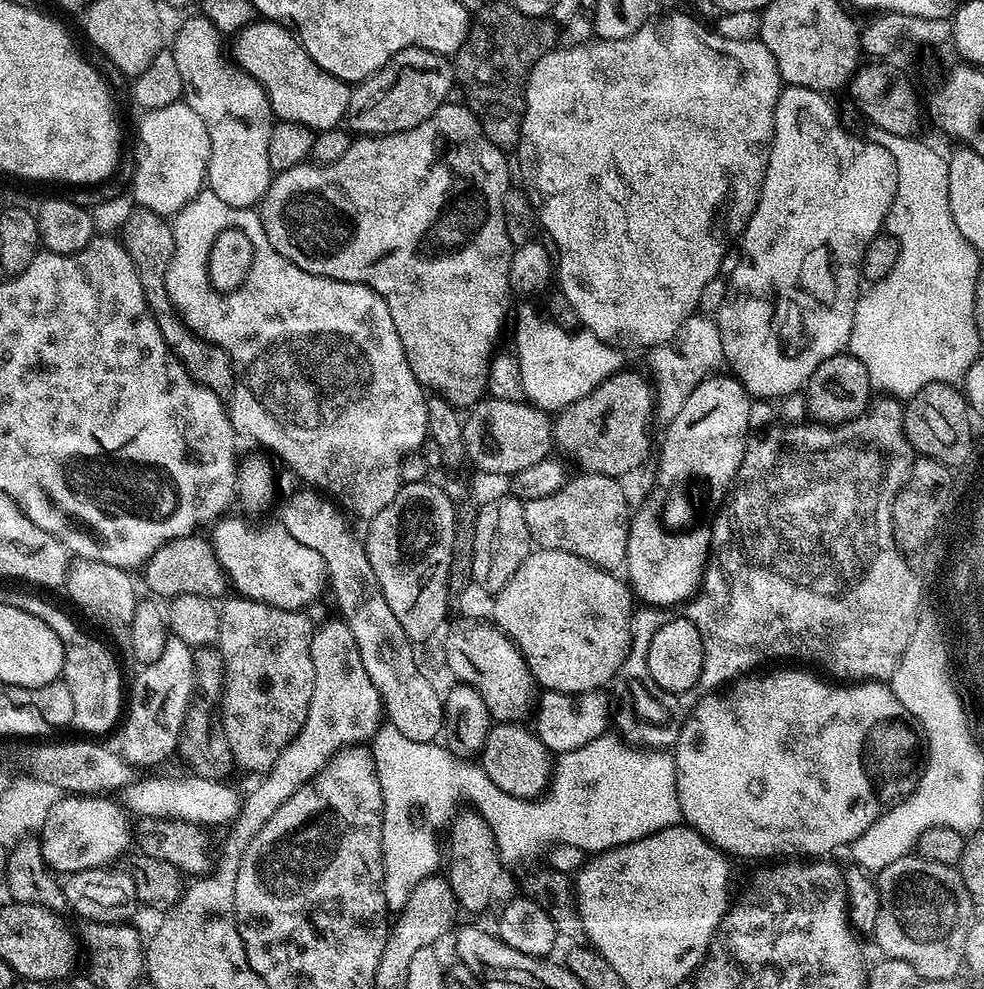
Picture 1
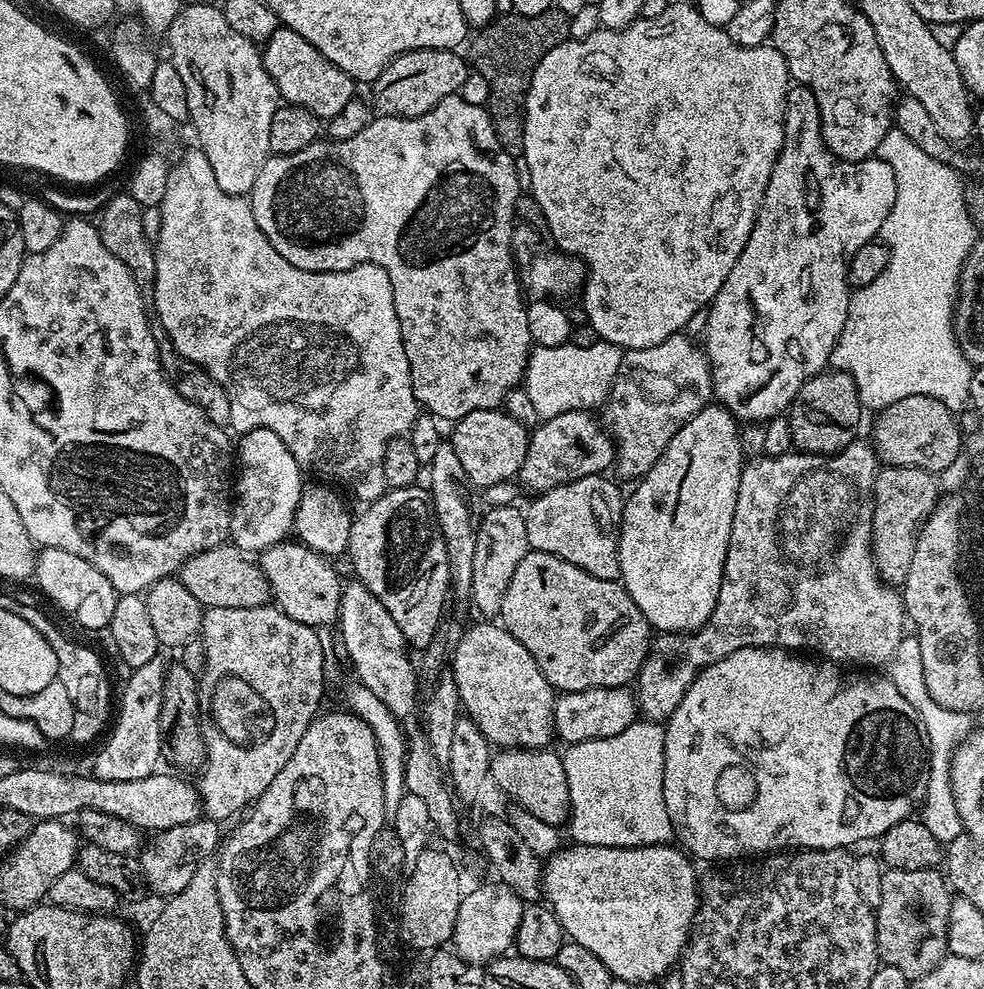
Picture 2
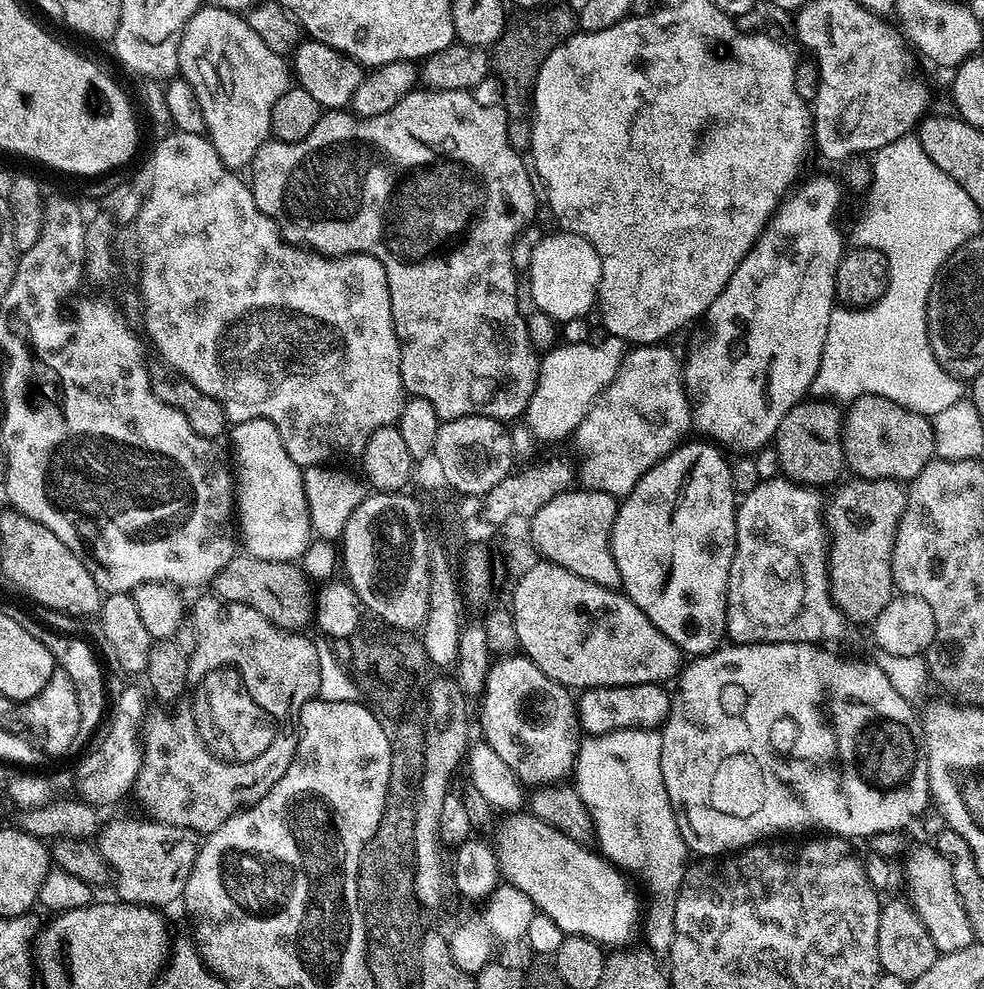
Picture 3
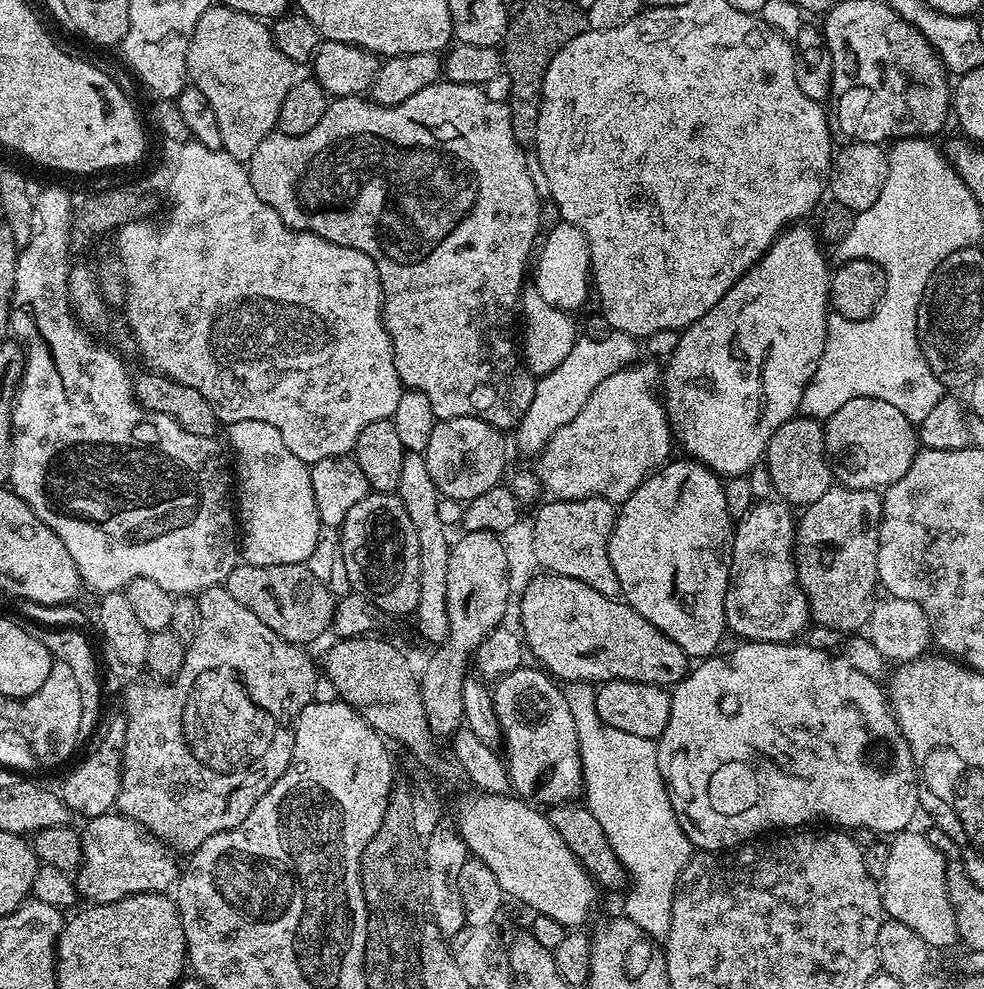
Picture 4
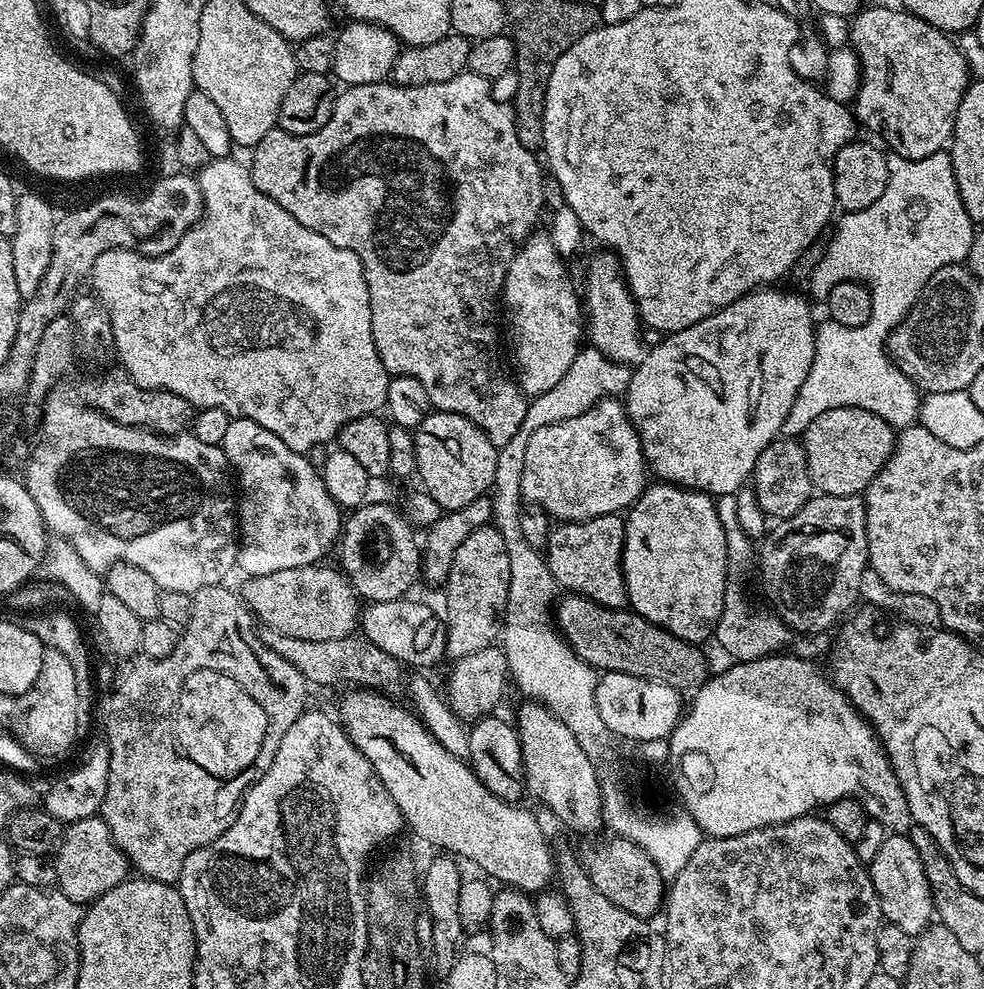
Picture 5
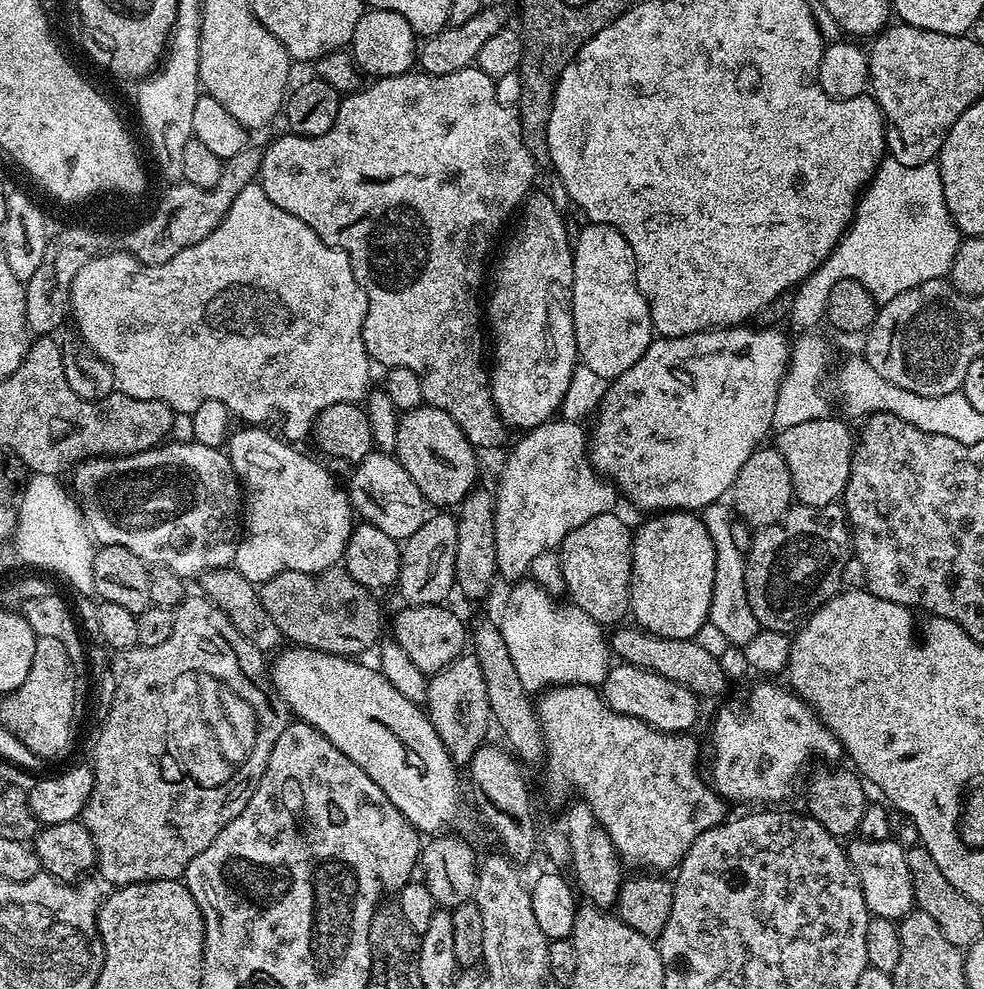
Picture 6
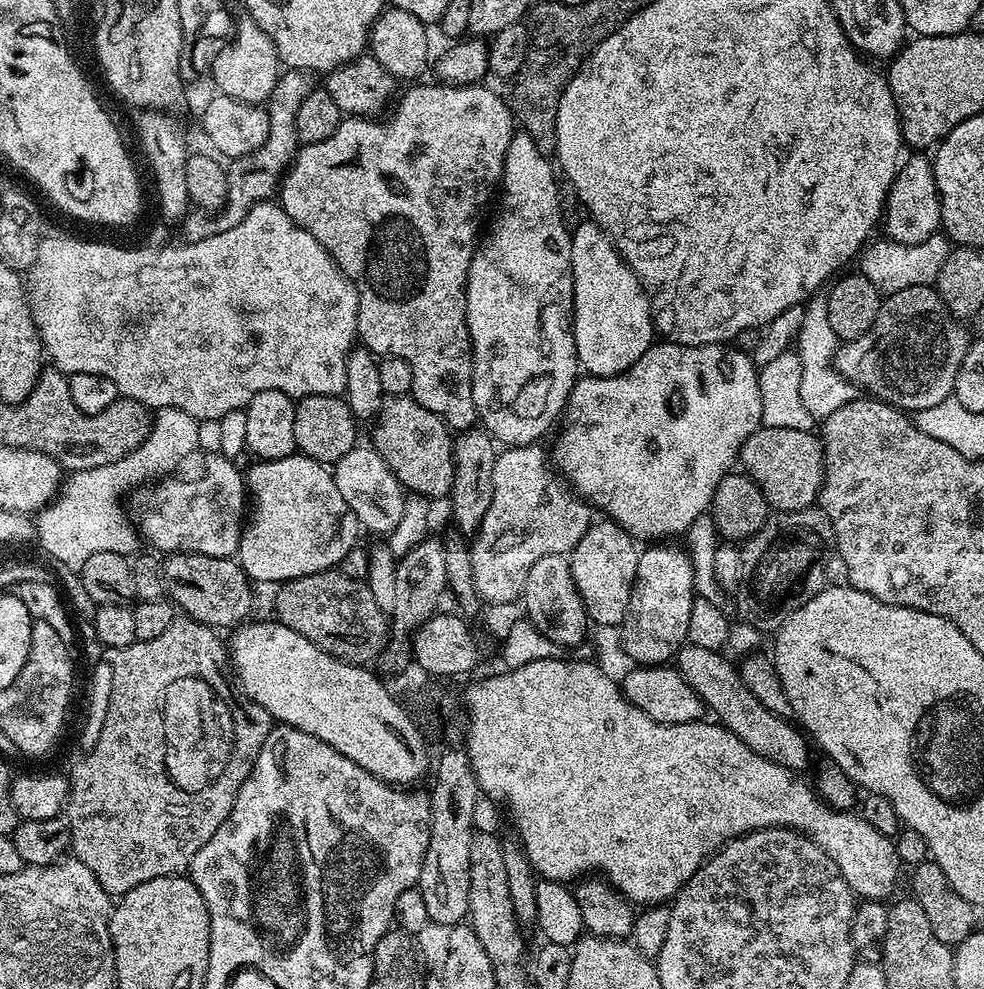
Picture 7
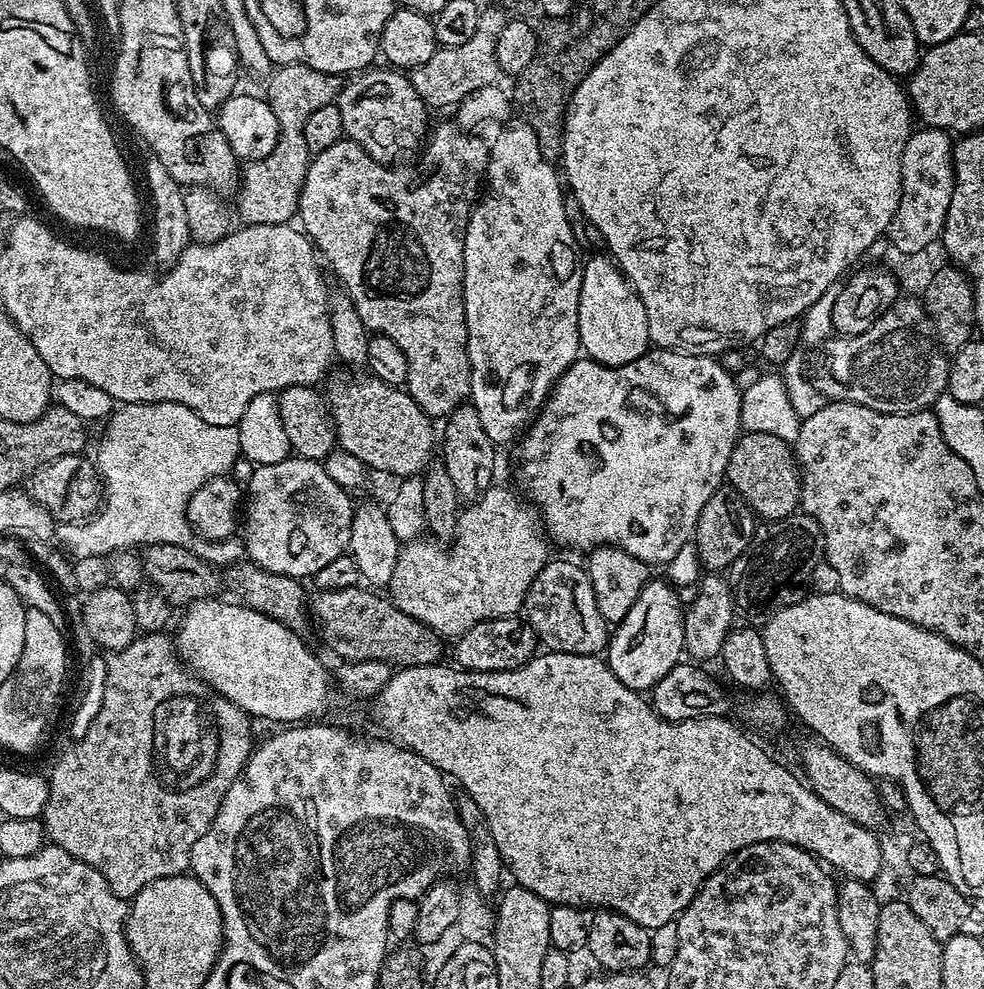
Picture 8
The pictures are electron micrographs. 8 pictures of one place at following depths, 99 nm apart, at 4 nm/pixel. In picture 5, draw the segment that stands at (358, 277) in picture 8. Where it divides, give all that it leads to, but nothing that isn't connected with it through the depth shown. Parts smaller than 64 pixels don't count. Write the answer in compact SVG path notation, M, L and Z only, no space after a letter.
M467 70L459 72L454 78L450 78L450 82L434 82L426 86L398 86L391 82L381 82L378 84L367 84L366 86L354 86L353 88L345 87L343 89L344 92L341 91L337 95L334 102L334 110L330 114L330 122L326 122L326 126L322 126L322 130L318 130L314 134L295 136L289 132L283 132L279 126L273 128L271 132L266 134L266 138L262 138L260 144L251 149L250 156L252 156L252 160L250 159L250 167L254 186L258 186L258 190L262 190L262 194L266 194L266 198L278 202L278 206L282 206L282 210L286 210L286 214L298 218L298 222L302 222L302 226L306 226L310 230L330 238L330 242L334 242L334 246L342 246L346 250L358 254L358 258L364 267L364 277L366 278L366 286L370 294L370 330L374 334L374 346L378 350L378 358L382 358L384 369L392 376L418 378L418 382L422 382L422 386L426 386L426 394L430 397L430 402L435 411L462 414L462 418L470 418L470 422L474 422L474 426L481 428L486 434L486 438L490 438L492 445L496 449L500 449L502 446L506 446L506 442L510 442L510 438L514 438L514 433L521 428L522 418L526 418L529 397L525 396L524 391L522 391L519 384L516 383L509 373L508 376L504 373L504 368L500 365L500 340L496 337L496 308L498 312L498 305L501 303L504 290L506 270L510 266L514 254L524 245L525 240L532 235L534 229L539 225L536 223L540 220L540 207L544 204L545 173L542 171L542 164L538 159L537 153L533 149L522 146L522 142L518 142L518 130L514 130L514 114L512 113L511 103L504 101L503 104L502 101L495 100L492 97L492 88L494 88L493 81L482 78L478 74Z

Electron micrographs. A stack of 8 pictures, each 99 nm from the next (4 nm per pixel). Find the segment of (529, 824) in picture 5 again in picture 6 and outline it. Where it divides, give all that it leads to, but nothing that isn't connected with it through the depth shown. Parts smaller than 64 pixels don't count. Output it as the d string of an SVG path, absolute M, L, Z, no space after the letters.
M288 646L283 650L275 653L276 661L273 659L270 664L270 683L276 693L287 704L289 713L297 721L314 726L323 736L330 738L330 742L334 742L334 746L338 746L338 750L342 750L342 754L346 754L346 758L350 758L350 762L354 762L354 766L358 766L370 778L370 782L374 782L378 786L378 790L382 790L382 794L386 794L386 798L390 798L390 802L394 802L396 809L404 815L410 823L415 826L416 831L421 834L444 834L449 831L448 828L460 816L460 780L462 784L462 776L458 773L458 766L450 758L450 754L446 750L446 746L442 746L442 738L438 738L438 734L434 730L434 726L428 721L428 713L421 705L415 704L408 698L404 698L390 684L390 682L380 672L379 667L372 666L367 668L366 665L360 664L359 659L349 658L347 656L335 656L329 652L319 652L313 648L301 648L299 646Z

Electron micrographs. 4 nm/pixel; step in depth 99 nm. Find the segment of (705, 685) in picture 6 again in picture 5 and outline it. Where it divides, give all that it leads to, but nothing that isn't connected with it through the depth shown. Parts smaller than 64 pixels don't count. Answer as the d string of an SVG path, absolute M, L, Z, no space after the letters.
M564 594L557 599L554 605L554 619L556 627L560 629L561 636L590 667L601 673L621 672L622 674L634 674L638 678L657 680L663 684L669 684L681 690L695 690L708 679L710 669L704 661L704 648L699 644L691 644L666 630L662 630L654 622L642 618L638 613L624 608L603 608L598 602L594 602L585 596Z

